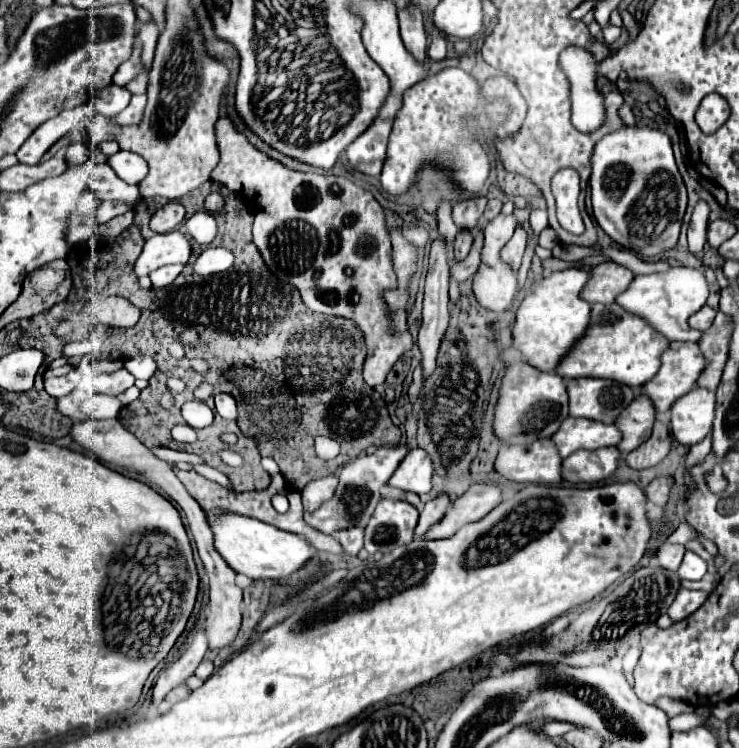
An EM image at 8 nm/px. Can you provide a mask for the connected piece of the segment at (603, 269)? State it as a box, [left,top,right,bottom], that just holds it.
[581,261,635,303]

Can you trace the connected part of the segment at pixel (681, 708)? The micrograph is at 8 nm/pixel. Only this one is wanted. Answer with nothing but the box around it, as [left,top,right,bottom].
[655,697,693,717]

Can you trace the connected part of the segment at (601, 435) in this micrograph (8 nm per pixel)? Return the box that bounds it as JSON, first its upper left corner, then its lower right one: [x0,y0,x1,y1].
[551,417,621,457]

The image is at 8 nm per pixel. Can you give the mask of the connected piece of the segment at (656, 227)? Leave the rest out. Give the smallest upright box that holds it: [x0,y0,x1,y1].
[589,127,687,257]

